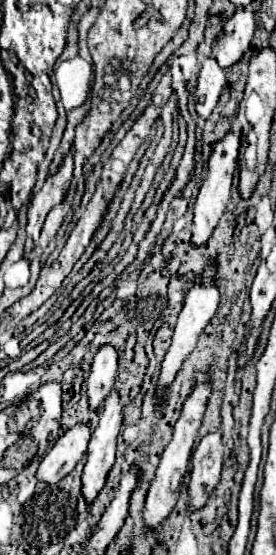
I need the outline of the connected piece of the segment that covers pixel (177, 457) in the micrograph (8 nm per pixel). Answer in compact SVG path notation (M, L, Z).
M208 379L194 385L192 387L192 393L186 397L184 405L182 405L182 411L180 411L180 417L174 425L174 433L172 433L172 441L168 443L168 447L164 449L162 453L162 459L160 459L160 465L156 469L156 477L154 481L150 483L150 489L148 489L148 495L146 495L146 507L144 507L144 523L148 527L156 527L164 517L170 515L172 507L176 505L178 501L178 493L180 493L180 485L182 485L182 479L184 479L184 473L188 471L188 461L190 461L190 455L192 455L192 445L194 445L194 439L198 435L198 429L200 429L200 423L204 419L204 413L206 413L206 405L208 405L208 399L210 399L210 383Z

